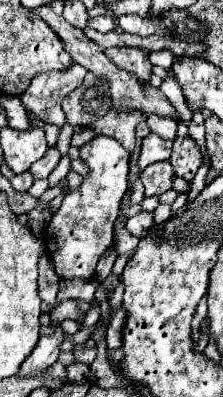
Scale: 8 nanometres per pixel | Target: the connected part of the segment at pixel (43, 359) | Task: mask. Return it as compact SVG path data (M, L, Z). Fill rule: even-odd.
M59 329L53 337L41 335L37 347L33 349L33 353L23 361L21 369L19 369L19 377L33 377L43 373L43 369L47 369L49 365L53 365L57 361L59 351L59 343L63 341L63 331Z

